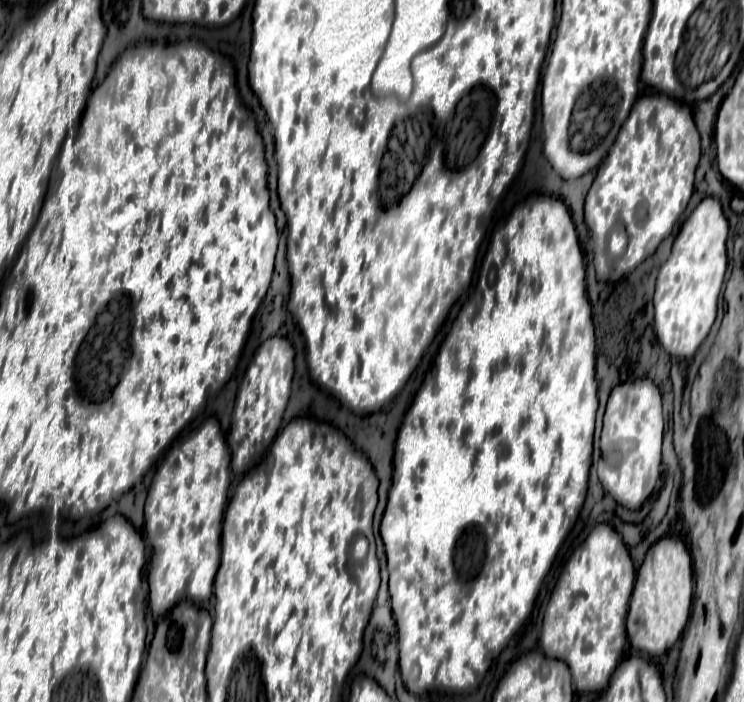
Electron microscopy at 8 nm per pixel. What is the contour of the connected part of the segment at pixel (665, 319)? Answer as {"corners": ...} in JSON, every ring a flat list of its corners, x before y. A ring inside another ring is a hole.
{"corners":[[706,195,682,223,670,257,658,271,654,291,654,331,664,351,672,357,694,357,716,319,718,295,728,265,726,235,728,219,722,213,720,201,716,195]]}

